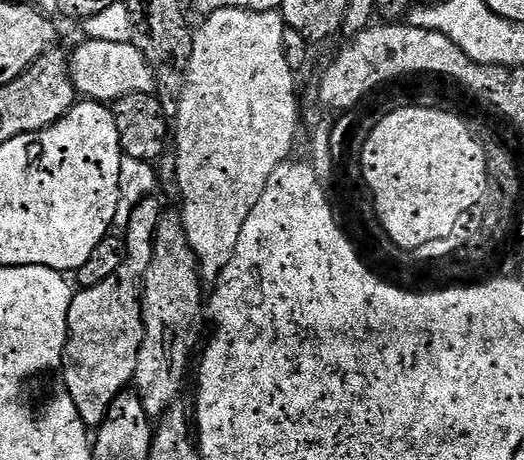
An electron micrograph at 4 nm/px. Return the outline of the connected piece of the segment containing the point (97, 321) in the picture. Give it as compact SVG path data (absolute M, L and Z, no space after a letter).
M148 197L136 205L129 223L125 228L127 240L127 260L117 269L115 277L105 277L101 285L88 287L82 293L71 296L69 317L67 318L67 344L63 350L63 383L65 394L77 405L77 413L81 413L81 421L85 421L88 429L98 429L106 419L110 406L117 401L119 395L126 392L135 382L137 373L137 357L141 353L143 340L143 305L141 302L141 288L143 279L149 273L149 261L153 261L155 248L155 234L159 220L165 214L165 208L158 203L157 198Z

